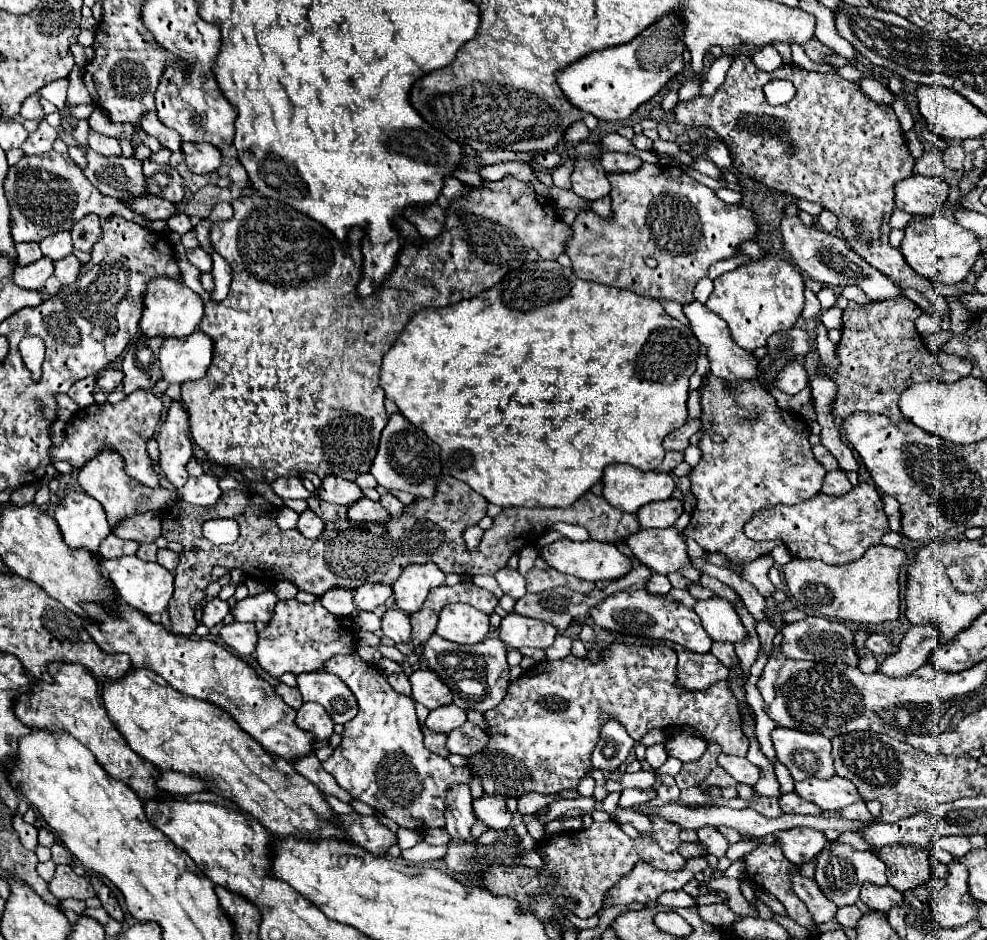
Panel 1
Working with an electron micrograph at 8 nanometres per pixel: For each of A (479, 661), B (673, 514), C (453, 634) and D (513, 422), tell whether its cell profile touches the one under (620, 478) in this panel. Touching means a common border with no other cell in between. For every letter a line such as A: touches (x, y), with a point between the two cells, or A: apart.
A: apart
B: touches (653, 501)
C: apart
D: touches (628, 464)

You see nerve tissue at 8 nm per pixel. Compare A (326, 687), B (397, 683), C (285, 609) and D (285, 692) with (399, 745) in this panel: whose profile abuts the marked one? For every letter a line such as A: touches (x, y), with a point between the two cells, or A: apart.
A: touches (349, 689)
B: touches (395, 690)
C: touches (335, 656)
D: apart

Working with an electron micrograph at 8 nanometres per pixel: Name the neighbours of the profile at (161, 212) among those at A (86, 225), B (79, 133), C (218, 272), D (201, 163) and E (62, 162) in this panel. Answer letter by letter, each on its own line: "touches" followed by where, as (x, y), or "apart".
A: apart
B: touches (138, 197)
C: apart
D: apart
E: touches (138, 213)

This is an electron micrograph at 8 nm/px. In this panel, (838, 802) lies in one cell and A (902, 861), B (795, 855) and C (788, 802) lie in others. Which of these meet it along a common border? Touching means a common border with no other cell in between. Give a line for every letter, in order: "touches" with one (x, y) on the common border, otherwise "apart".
A: apart
B: apart
C: touches (807, 800)

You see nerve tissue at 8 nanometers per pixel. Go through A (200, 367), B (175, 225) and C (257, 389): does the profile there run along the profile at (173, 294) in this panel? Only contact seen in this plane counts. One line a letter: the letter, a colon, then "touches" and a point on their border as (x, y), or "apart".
A: touches (181, 336)
B: apart
C: touches (202, 315)

